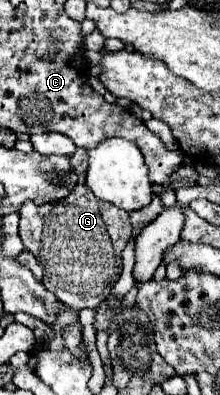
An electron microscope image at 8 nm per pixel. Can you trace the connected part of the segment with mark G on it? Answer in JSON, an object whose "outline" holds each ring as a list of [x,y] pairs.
{"outline":[[[77,186],[71,196],[61,200],[61,214],[51,212],[51,204],[23,204],[19,212],[19,234],[23,246],[41,264],[45,288],[51,290],[63,304],[75,310],[97,308],[121,276],[121,252],[131,238],[129,214],[95,198],[87,186]]]}

